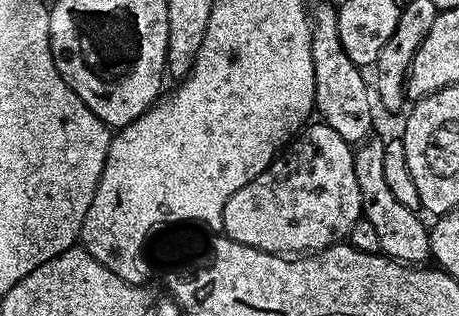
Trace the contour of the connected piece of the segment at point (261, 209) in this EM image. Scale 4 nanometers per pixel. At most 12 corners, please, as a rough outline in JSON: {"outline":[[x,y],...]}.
{"outline":[[301,131],[223,207],[224,236],[304,255],[363,216],[354,146]]}

